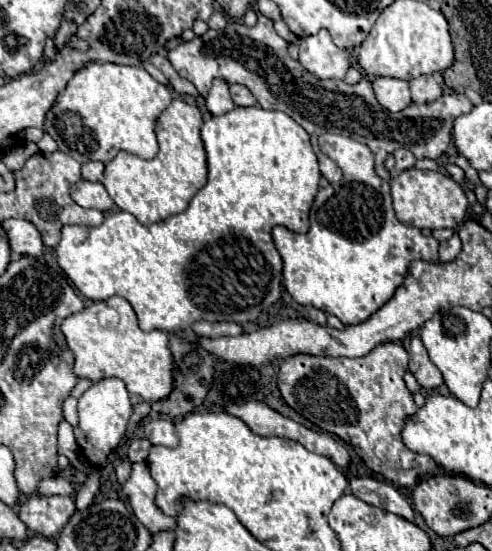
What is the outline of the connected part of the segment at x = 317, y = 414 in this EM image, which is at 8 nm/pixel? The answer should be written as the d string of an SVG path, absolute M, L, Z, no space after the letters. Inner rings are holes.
M394 342L380 344L360 358L294 354L280 360L278 388L290 408L354 446L370 470L396 486L410 488L424 476L432 476L438 466L430 456L410 452L400 438L404 418L416 412L412 394L404 384L406 370L408 352Z

